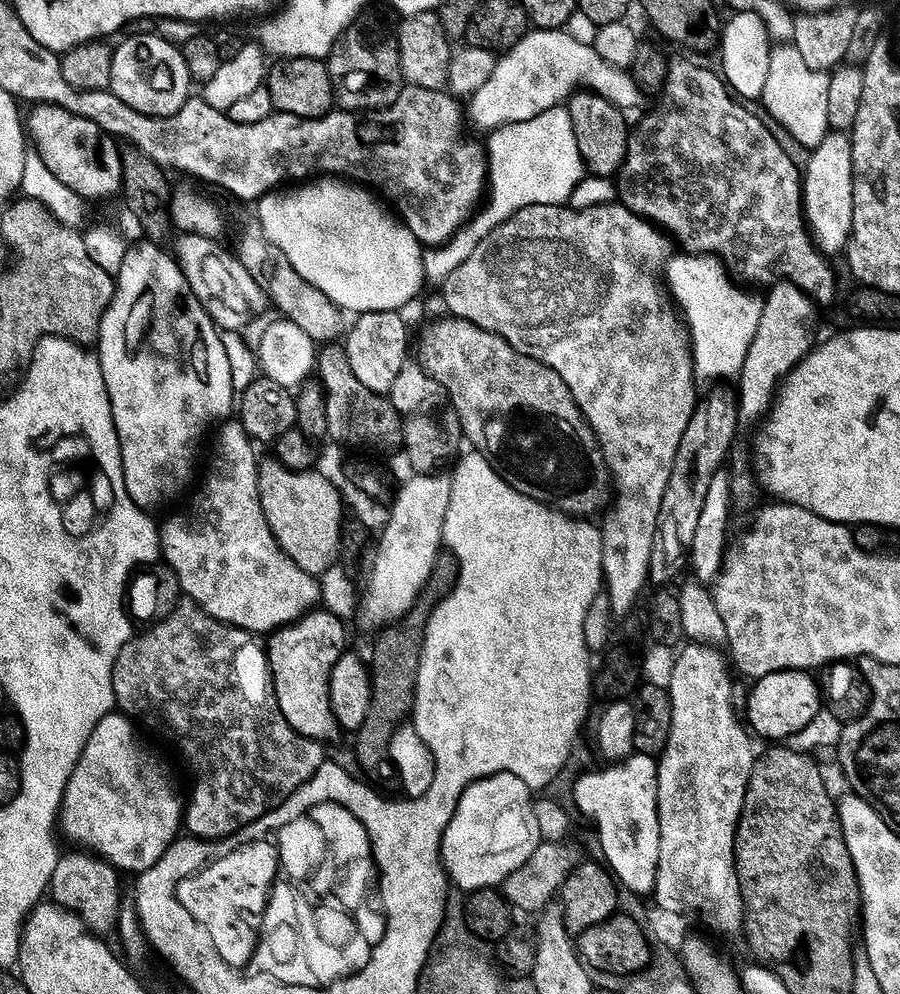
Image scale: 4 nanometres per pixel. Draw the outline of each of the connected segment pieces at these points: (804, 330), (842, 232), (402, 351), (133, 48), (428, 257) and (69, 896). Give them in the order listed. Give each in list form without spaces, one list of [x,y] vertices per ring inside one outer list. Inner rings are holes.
[[[777,281],[769,287],[761,303],[758,330],[750,344],[736,383],[738,389],[738,423],[741,427],[753,426],[767,415],[781,380],[815,345],[815,301],[811,296],[788,281]],[[757,419],[757,420],[756,420]],[[756,420],[756,421],[755,421]]]
[[[831,129],[807,156],[801,179],[804,217],[817,248],[824,255],[834,256],[847,247],[853,226],[852,139],[845,131]]]
[[[368,311],[357,315],[350,332],[344,338],[344,353],[350,361],[350,370],[358,377],[362,386],[375,392],[387,393],[394,386],[394,378],[398,370],[408,359],[408,330],[402,315],[394,311]]]
[[[159,33],[136,34],[128,37],[113,49],[111,60],[111,82],[109,91],[121,98],[122,102],[130,106],[131,109],[138,110],[147,116],[168,117],[173,116],[182,108],[184,101],[191,95],[192,79],[188,69],[186,69],[185,59],[179,47],[171,40],[162,39]]]
[[[557,105],[544,112],[526,120],[508,122],[493,129],[487,136],[485,155],[488,162],[488,193],[483,206],[459,231],[451,237],[445,245],[434,246],[424,253],[424,277],[431,285],[443,285],[444,280],[454,272],[474,252],[474,246],[478,244],[490,232],[505,220],[508,216],[528,205],[554,205],[567,201],[567,196],[586,174],[584,160],[581,158],[581,151],[578,149],[577,139],[574,137],[573,122],[570,120],[567,107]]]
[[[73,851],[57,857],[48,891],[51,901],[79,916],[90,932],[106,936],[106,933],[115,929],[119,916],[122,899],[122,893],[118,890],[119,873],[106,860],[93,853]]]

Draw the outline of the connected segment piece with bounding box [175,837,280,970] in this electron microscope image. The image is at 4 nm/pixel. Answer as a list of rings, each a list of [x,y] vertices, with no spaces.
[[[275,839],[250,840],[226,856],[226,866],[209,867],[210,878],[196,874],[176,884],[175,901],[184,912],[209,931],[209,935],[222,958],[237,970],[247,967],[258,944],[257,927],[242,912],[261,915],[268,902],[270,889],[280,870],[280,854]]]

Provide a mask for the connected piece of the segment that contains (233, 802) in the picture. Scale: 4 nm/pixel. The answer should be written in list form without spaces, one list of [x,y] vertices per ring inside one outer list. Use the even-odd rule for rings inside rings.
[[[187,598],[181,599],[175,610],[166,618],[157,620],[140,631],[130,637],[126,646],[122,646],[122,650],[118,650],[118,658],[112,667],[112,685],[116,695],[115,707],[129,718],[141,716],[142,719],[149,720],[154,727],[169,732],[176,739],[176,744],[180,747],[189,770],[196,775],[196,781],[192,784],[192,793],[186,796],[186,803],[183,805],[182,823],[185,829],[189,828],[187,831],[193,837],[216,842],[219,836],[234,835],[239,828],[254,823],[259,816],[266,815],[271,808],[276,808],[279,804],[281,807],[288,797],[293,796],[318,770],[319,764],[326,758],[325,745],[321,741],[308,740],[302,734],[298,734],[288,725],[286,718],[282,718],[282,710],[278,710],[278,698],[274,694],[272,685],[272,671],[268,669],[268,653],[265,645],[261,641],[259,644],[256,641],[259,639],[253,633],[247,632],[245,628],[235,628],[233,624],[224,624],[214,619],[209,612],[203,612],[193,600]]]

